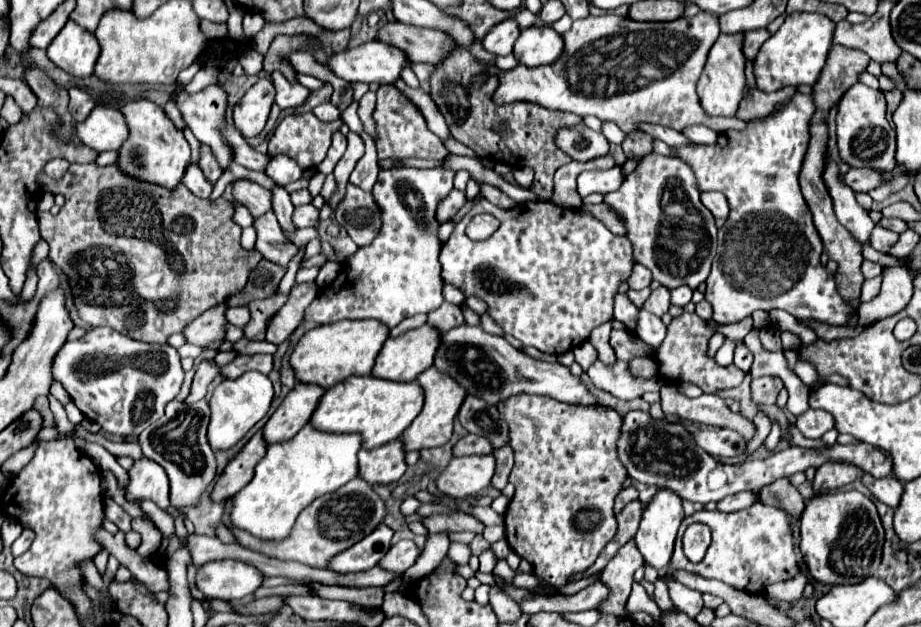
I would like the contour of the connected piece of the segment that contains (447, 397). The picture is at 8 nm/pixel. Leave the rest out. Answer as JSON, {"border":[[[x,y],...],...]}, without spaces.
{"border":[[[434,366],[428,368],[426,372],[422,372],[416,382],[424,390],[424,410],[422,410],[420,418],[416,418],[416,422],[412,422],[412,426],[408,426],[408,430],[404,432],[404,438],[400,438],[404,444],[404,452],[444,446],[452,436],[452,420],[454,420],[456,412],[460,410],[460,404],[466,396],[464,388],[460,388],[458,382],[454,382],[446,374],[440,374]]]}

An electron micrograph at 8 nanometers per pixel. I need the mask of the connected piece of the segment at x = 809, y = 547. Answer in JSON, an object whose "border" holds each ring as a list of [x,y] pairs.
{"border":[[[856,490],[814,494],[800,516],[800,538],[800,550],[814,582],[858,584],[876,576],[882,558],[884,528],[874,502],[864,494]]]}

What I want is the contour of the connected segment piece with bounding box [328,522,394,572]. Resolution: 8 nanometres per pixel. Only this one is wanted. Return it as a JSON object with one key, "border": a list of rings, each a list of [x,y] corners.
{"border":[[[382,522],[364,540],[360,540],[352,548],[348,548],[348,550],[340,552],[336,558],[332,558],[330,564],[328,564],[328,568],[334,570],[334,572],[360,572],[360,570],[369,570],[376,566],[380,558],[388,552],[392,536],[394,536],[394,530],[388,528]]]}

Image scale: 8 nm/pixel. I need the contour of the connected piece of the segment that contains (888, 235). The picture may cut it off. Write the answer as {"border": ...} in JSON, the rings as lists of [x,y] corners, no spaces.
{"border":[[[876,226],[876,228],[872,230],[870,244],[872,244],[874,250],[888,254],[888,250],[898,242],[898,238],[900,238],[900,234],[896,234],[896,232],[892,232],[892,230],[886,230],[886,228],[882,228],[882,226]]]}

